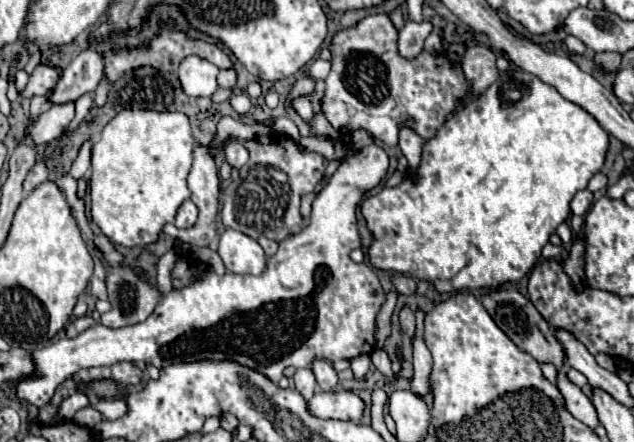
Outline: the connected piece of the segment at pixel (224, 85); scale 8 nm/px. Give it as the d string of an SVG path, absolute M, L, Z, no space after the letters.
M223 69L219 71L219 77L217 77L217 83L221 89L233 89L237 85L237 75L233 69Z

